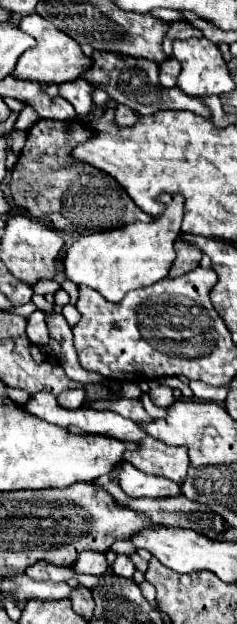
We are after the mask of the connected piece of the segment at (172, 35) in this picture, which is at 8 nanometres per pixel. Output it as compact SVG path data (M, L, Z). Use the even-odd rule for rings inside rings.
M175 21L175 23L169 23L169 31L163 39L163 51L167 57L171 57L171 43L175 39L188 39L191 37L200 37L203 36L203 33L193 27L190 23L181 23L181 21Z

